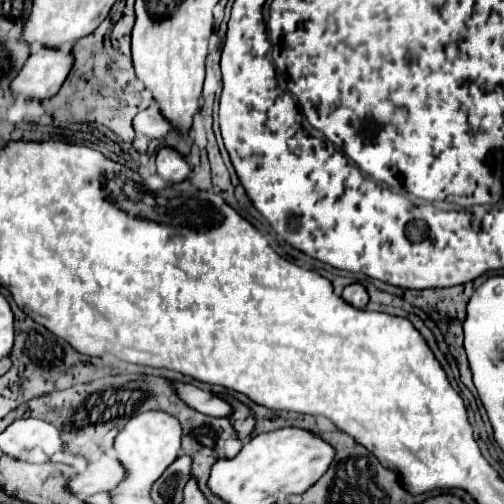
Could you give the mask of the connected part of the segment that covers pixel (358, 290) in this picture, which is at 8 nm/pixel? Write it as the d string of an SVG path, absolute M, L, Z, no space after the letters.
M351 283L351 285L347 285L347 287L343 289L341 297L343 297L347 303L351 303L353 307L357 307L357 309L365 309L365 305L367 305L367 301L369 301L369 295L367 295L367 291L365 291L365 287L363 287L361 283Z

